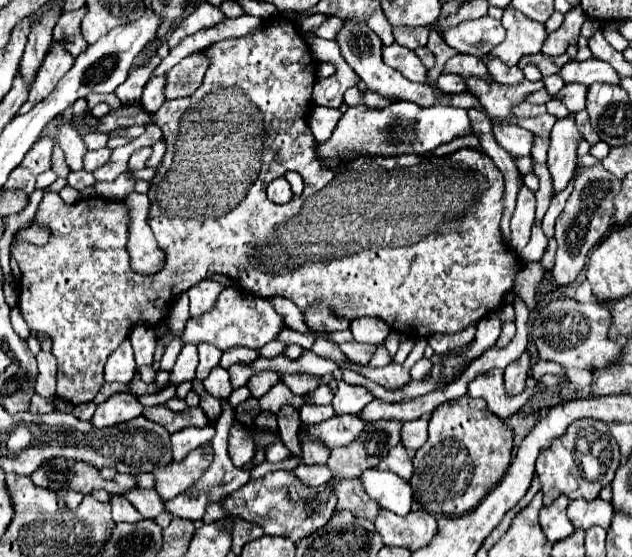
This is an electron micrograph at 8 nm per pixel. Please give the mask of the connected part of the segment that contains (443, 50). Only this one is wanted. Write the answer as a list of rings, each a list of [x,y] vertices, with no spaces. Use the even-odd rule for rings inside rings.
[[[432,30],[432,32],[430,32],[428,48],[430,48],[430,52],[436,56],[436,62],[434,67],[430,69],[430,75],[427,75],[427,78],[430,82],[436,82],[439,77],[439,70],[443,70],[444,64],[446,64],[452,56],[456,56],[458,52],[456,52],[454,48],[448,48],[448,44],[444,44],[444,38],[440,36],[438,30]]]

